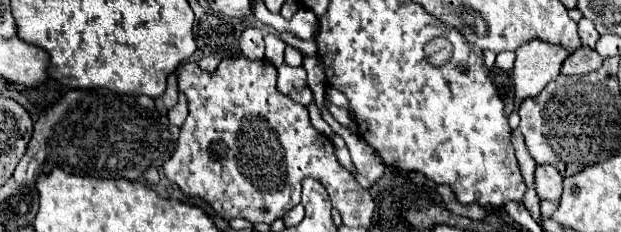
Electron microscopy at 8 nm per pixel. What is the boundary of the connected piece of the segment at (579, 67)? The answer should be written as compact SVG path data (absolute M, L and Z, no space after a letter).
M578 48L574 54L570 54L562 64L562 74L588 74L592 70L598 70L602 64L602 58L592 48Z

